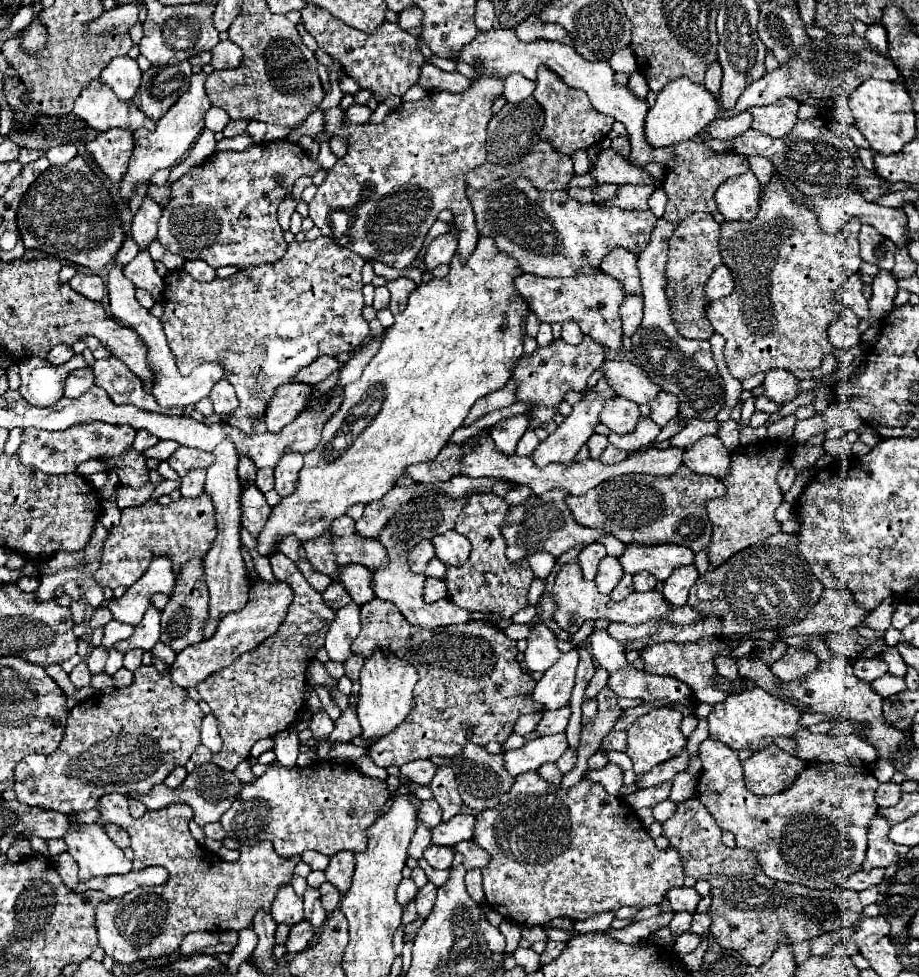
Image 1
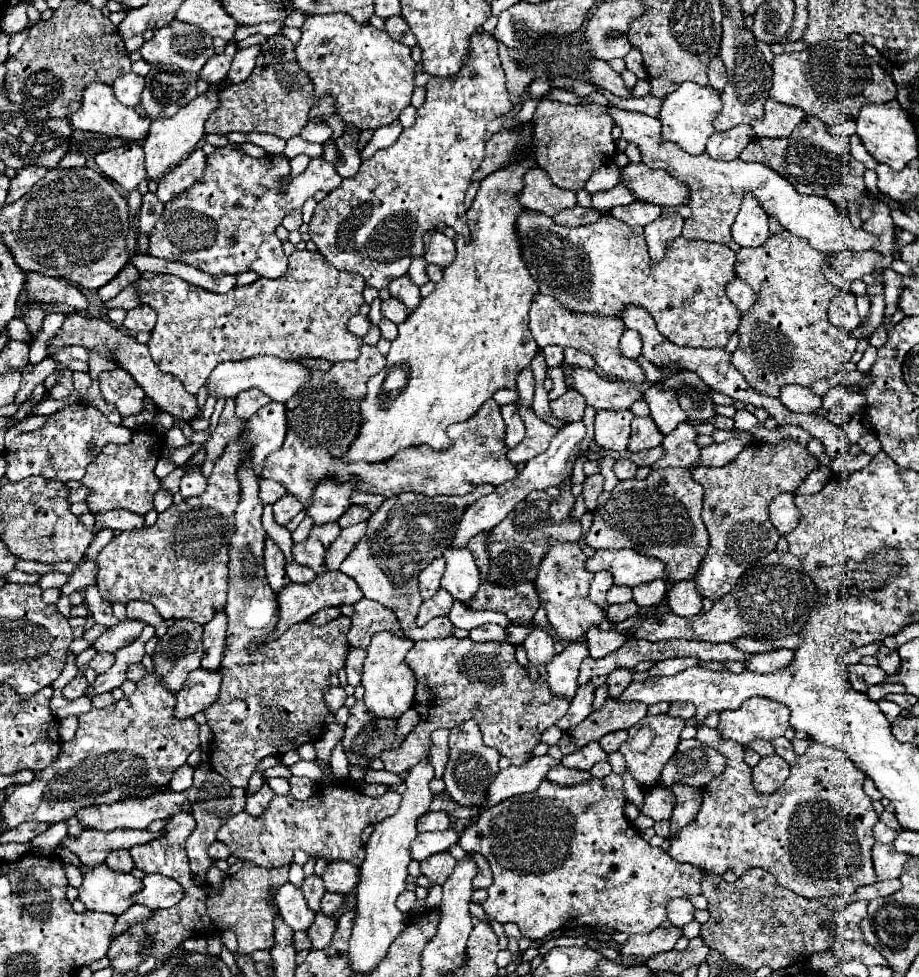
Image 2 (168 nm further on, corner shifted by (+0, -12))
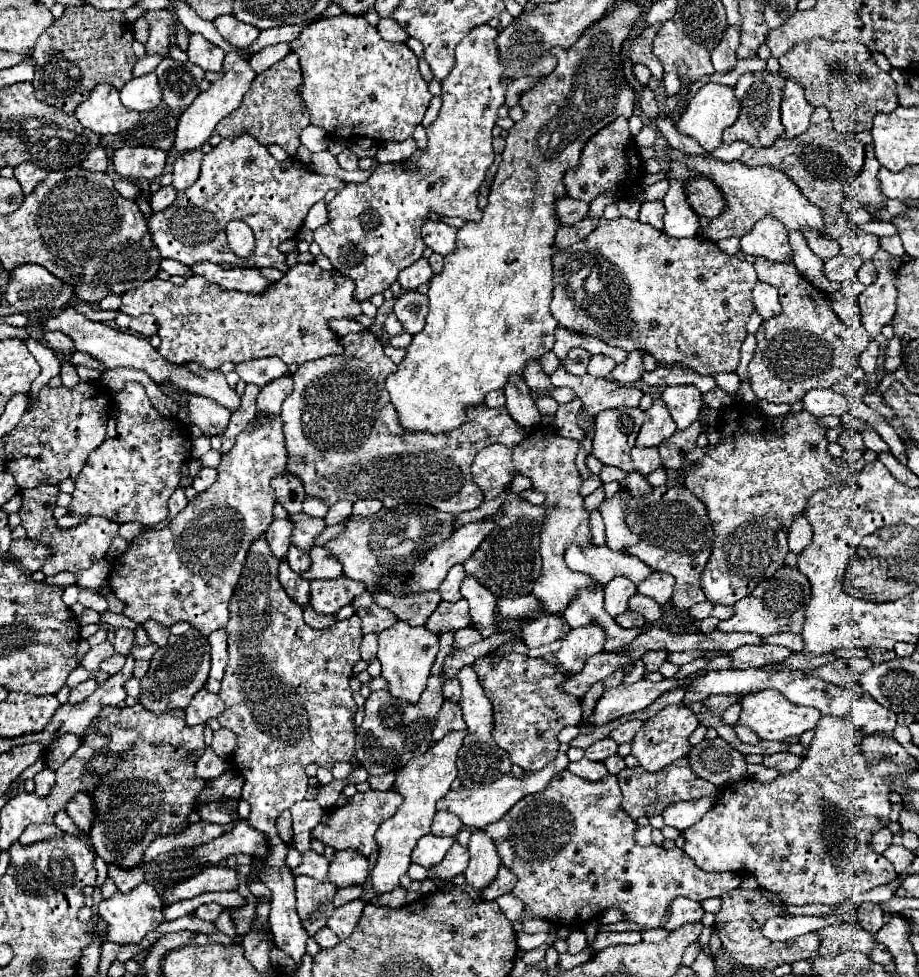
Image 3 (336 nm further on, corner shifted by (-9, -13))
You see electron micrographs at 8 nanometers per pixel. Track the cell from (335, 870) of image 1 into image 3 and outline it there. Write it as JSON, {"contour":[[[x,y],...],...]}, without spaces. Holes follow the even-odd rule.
{"contour":[[[336,850],[328,868],[328,880],[340,888],[364,884],[368,880],[368,860],[354,850]]]}

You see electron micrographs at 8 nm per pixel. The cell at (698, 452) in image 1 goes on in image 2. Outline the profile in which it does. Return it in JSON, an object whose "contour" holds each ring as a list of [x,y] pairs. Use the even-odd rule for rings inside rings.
{"contour":[[[683,421],[673,433],[663,437],[665,457],[655,461],[651,469],[665,469],[665,467],[687,467],[693,469],[701,461],[701,447],[697,445],[697,431],[691,423]]]}

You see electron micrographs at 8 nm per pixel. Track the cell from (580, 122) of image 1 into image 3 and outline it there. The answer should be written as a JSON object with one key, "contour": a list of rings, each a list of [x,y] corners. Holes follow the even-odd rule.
{"contour":[[[624,116],[616,118],[610,126],[600,130],[592,140],[588,140],[582,156],[580,156],[580,166],[570,170],[564,176],[564,184],[568,188],[568,196],[584,202],[592,202],[600,194],[616,192],[616,198],[630,198],[634,188],[640,186],[644,172],[642,172],[642,158],[640,158],[640,148],[636,146],[630,130],[628,130],[628,120]]]}

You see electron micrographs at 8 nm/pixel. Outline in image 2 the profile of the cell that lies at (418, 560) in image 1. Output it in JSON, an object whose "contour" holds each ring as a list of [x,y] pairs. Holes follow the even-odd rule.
{"contour":[[[439,557],[435,561],[431,561],[419,575],[419,593],[423,599],[429,599],[437,593],[439,589],[439,579],[445,571],[445,559]]]}

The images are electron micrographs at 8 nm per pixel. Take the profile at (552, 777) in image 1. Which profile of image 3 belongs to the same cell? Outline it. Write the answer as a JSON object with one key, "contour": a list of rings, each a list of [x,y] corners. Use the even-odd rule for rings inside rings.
{"contour":[[[582,758],[580,762],[570,762],[568,770],[584,780],[602,780],[608,776],[608,770],[604,766],[604,762],[590,762],[588,758]]]}

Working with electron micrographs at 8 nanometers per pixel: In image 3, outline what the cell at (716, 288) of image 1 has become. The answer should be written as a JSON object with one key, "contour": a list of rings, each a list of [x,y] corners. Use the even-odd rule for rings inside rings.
{"contour":[[[758,282],[752,290],[752,296],[754,296],[754,306],[758,310],[758,314],[768,320],[768,318],[774,318],[776,314],[782,312],[782,306],[780,306],[780,300],[778,300],[778,292],[766,284],[766,282]]]}

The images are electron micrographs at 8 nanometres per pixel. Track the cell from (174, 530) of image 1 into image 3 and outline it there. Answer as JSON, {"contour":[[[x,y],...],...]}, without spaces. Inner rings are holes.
{"contour":[[[272,416],[268,422],[256,426],[250,434],[244,430],[230,452],[222,454],[218,466],[218,480],[204,492],[196,494],[188,506],[160,530],[148,530],[134,538],[130,550],[112,562],[112,572],[108,584],[114,594],[124,604],[124,616],[144,624],[146,620],[156,620],[164,626],[174,626],[176,622],[188,622],[204,636],[220,630],[228,624],[228,602],[238,584],[246,554],[256,538],[260,538],[274,520],[272,508],[276,504],[270,480],[286,468],[286,446],[282,432],[282,418]]]}

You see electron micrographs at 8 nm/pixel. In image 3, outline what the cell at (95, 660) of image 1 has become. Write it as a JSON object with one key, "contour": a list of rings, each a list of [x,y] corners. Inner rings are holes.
{"contour":[[[116,654],[116,656],[112,656],[112,658],[106,658],[106,660],[100,664],[100,670],[108,672],[108,674],[116,674],[116,672],[122,670],[124,662],[126,662],[126,658],[120,656],[120,654]]]}

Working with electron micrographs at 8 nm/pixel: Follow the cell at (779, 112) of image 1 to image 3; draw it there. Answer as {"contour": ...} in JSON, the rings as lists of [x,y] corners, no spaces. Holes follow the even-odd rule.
{"contour":[[[784,76],[784,88],[782,88],[782,124],[786,126],[786,132],[782,138],[794,138],[800,136],[808,124],[810,114],[814,106],[804,98],[804,88],[800,82]]]}

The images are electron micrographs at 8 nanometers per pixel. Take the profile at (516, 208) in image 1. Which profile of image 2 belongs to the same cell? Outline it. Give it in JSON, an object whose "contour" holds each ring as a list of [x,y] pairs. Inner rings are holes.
{"contour":[[[523,209],[515,229],[521,243],[521,257],[531,277],[539,285],[539,293],[559,299],[565,309],[617,317],[623,305],[641,305],[653,315],[659,333],[681,347],[725,347],[727,339],[739,325],[741,313],[725,295],[725,285],[735,277],[735,251],[731,251],[727,245],[711,241],[689,241],[679,237],[667,245],[665,259],[653,265],[647,253],[643,227],[625,225],[611,215],[603,215],[589,225],[563,227],[555,225],[553,219],[543,213]]]}

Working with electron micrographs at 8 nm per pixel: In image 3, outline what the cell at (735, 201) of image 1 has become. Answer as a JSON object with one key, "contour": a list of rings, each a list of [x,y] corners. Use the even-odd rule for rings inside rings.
{"contour":[[[766,216],[762,218],[754,230],[740,238],[742,252],[754,258],[766,258],[770,262],[784,262],[792,264],[794,254],[788,242],[788,230],[776,218]]]}

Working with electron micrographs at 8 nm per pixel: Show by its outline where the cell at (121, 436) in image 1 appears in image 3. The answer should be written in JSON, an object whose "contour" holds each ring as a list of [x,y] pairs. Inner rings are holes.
{"contour":[[[80,382],[72,390],[66,386],[50,388],[42,386],[38,392],[38,400],[24,412],[16,428],[4,440],[6,452],[6,468],[16,478],[18,488],[36,488],[38,484],[60,484],[66,478],[76,478],[86,462],[86,456],[96,450],[106,438],[106,422],[108,422],[110,394],[102,384],[86,384]]]}

